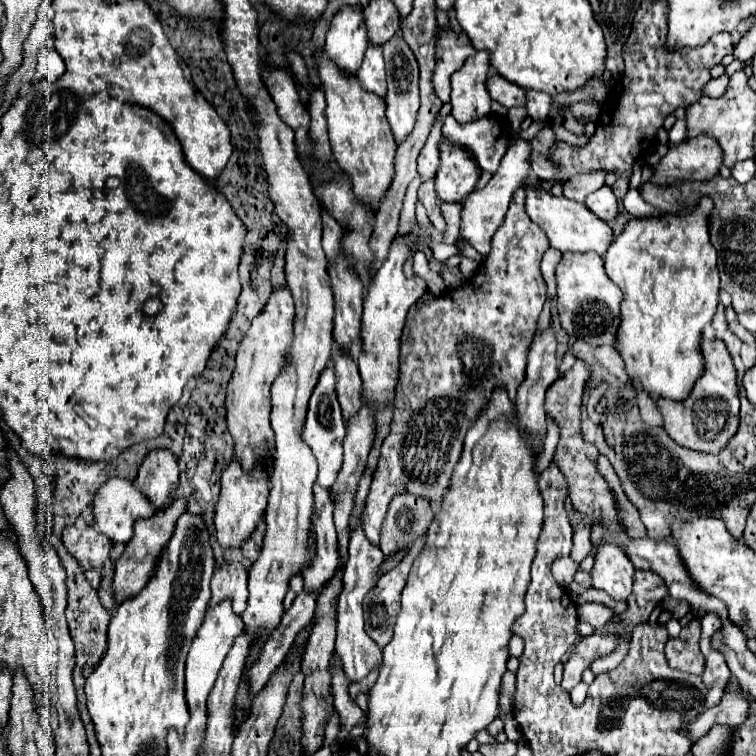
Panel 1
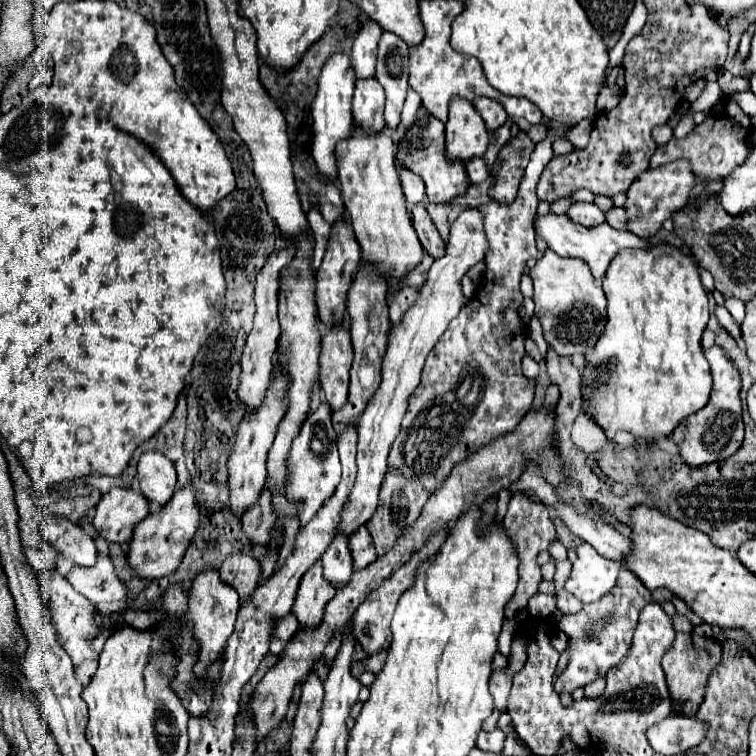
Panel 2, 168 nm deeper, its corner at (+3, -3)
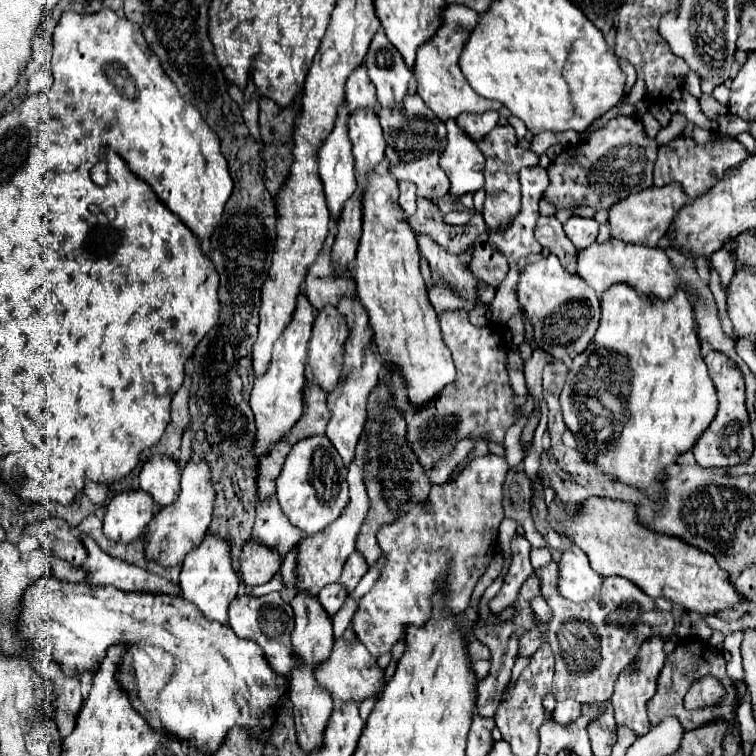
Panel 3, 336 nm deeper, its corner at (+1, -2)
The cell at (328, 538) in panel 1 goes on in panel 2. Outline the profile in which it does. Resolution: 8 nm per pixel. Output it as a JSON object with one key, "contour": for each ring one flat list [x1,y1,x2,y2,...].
{"contour":[[321,561,313,563,313,567,303,575,293,603,293,615,299,619,299,629,305,631,321,625,325,605,333,599,335,591,337,589,323,579]]}

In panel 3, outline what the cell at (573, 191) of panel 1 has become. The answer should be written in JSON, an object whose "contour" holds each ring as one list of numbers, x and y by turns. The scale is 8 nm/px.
{"contour":[[541,216,537,220,535,238,541,242,541,246,549,248,555,256,559,256,567,270,575,272,575,246,569,242,561,222,555,216]]}

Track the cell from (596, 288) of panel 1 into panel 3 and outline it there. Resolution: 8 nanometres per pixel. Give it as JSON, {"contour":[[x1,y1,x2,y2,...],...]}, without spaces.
{"contour":[[549,254,525,266,525,270,519,276,517,296,535,328,537,342,553,358,581,354,599,328,601,306,595,290,591,290,591,286,587,286,587,282,583,282,579,274,567,272,555,254]]}

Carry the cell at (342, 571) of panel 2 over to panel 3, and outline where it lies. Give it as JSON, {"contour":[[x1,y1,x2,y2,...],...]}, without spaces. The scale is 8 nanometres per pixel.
{"contour":[[333,582,333,584,325,586,325,588,319,592,319,602,321,602,321,606,327,610,327,614,333,616,333,614,343,606,343,602,345,602,347,596,349,596,349,594,347,594,345,586,339,584,339,582]]}

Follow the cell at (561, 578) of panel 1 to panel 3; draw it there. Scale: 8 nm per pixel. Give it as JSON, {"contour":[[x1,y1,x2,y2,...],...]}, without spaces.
{"contour":[[551,562,535,572,541,580,541,594,553,608,553,620,549,622,547,634,543,634,541,628,533,628,521,636,519,656,531,656,545,640,551,642,551,650,555,654,553,696,557,700,573,698,583,704,603,702,611,698,615,678,635,658,643,638,653,632,667,636,673,632,675,622,673,618,657,618,655,598,643,594,639,586,621,576,605,578,601,592,595,594,593,600,565,600,553,590,553,584,557,582,557,570,557,562]]}

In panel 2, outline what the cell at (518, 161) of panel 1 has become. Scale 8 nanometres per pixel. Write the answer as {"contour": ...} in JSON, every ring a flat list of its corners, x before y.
{"contour":[[477,209,463,211,451,227,451,237,447,241,447,253,445,257,437,259,433,267,429,269,427,281,419,289,417,303,403,315,397,327,391,327,389,347,387,347,387,353,381,365,381,385,375,391,373,399,369,399,363,411,363,419,359,419,357,477,349,493,349,499,345,501,345,507,341,511,341,523,337,525,337,531,345,531,347,537,351,537,353,531,357,531,357,527,365,525,367,519,377,509,379,487,387,471,387,455,391,451,395,437,399,435,401,419,407,411,409,397,413,395,413,391,417,389,421,381,421,369,423,369,425,357,433,349,437,339,445,333,449,321,457,317,461,307,465,305,467,297,463,295,461,279,473,265,483,261,485,253,487,253,487,237,483,231,481,213]]}

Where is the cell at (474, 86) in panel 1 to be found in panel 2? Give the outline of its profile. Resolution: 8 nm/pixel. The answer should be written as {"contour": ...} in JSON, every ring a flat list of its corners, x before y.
{"contour":[[459,97,453,99,451,107,449,107,449,121,445,123,445,157,447,157,447,161,467,163,473,157,483,157,483,153,487,151,487,145,489,145,489,135,487,135,481,115,477,115,477,111,473,109,473,103,459,99]]}

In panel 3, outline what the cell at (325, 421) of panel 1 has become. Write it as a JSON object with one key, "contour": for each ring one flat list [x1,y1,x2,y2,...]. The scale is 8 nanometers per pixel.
{"contour":[[309,436,293,444,277,478,277,500,287,518,305,534,317,534,347,506,347,468,327,436]]}

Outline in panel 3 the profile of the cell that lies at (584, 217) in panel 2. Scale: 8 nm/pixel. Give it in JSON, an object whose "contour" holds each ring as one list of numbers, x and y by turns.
{"contour":[[571,216,565,222,565,234,569,236,569,240,581,250,587,248,589,244,595,242,597,234,599,234,599,222,595,218,583,218,583,216]]}

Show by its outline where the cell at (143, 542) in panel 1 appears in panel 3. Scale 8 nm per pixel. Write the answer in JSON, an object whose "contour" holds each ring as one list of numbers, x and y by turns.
{"contour":[[193,454,191,462,185,466,181,474,179,498,173,504,163,506,159,512,155,512,153,520,147,524,147,530,145,530,147,560,153,560,165,568,181,564,185,554,195,550,203,542,207,526,213,516,213,502,215,502,215,490,209,482,209,466,197,454]]}

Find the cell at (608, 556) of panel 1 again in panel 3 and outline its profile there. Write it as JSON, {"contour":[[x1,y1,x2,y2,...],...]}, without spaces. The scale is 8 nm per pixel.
{"contour":[[571,546,559,560,559,594,573,602,591,600,603,584,603,576,589,564,587,554,579,546]]}

